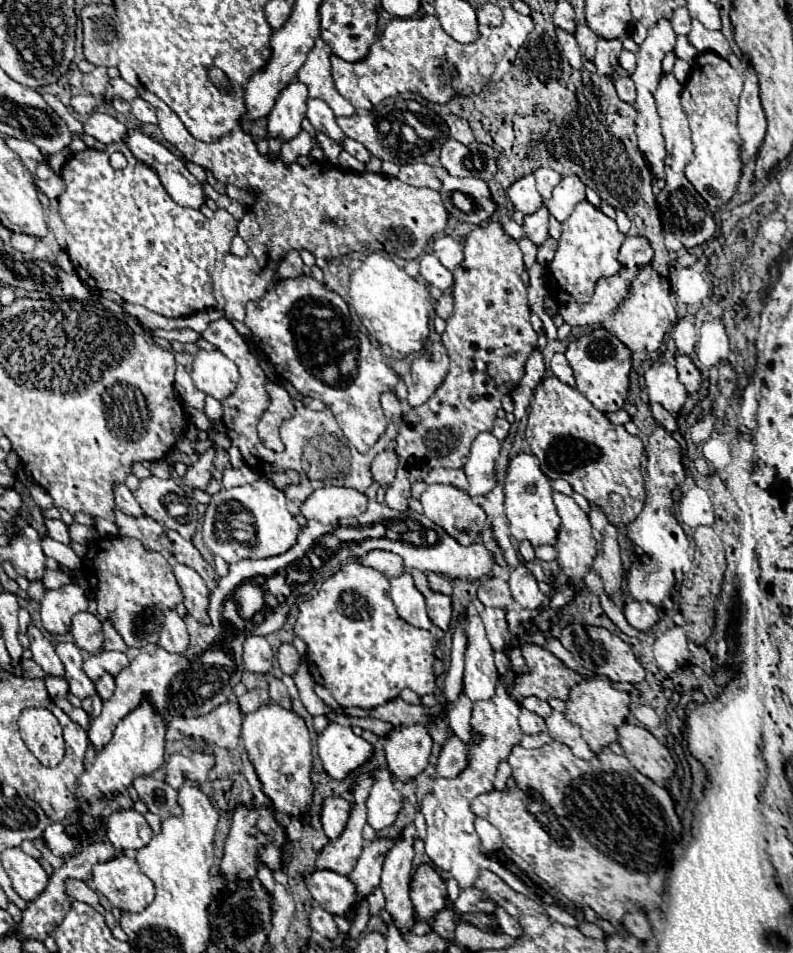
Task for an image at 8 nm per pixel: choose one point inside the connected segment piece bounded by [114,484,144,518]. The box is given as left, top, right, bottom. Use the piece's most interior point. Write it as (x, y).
(125, 501)

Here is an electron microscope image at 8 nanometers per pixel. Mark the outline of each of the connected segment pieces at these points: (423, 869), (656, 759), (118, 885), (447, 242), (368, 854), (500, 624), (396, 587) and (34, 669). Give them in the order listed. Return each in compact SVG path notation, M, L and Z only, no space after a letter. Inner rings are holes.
M420 864L410 882L410 898L414 904L416 920L422 924L432 924L436 914L448 908L446 902L446 882L440 872L430 864Z
M626 722L618 728L618 742L624 748L624 756L634 764L634 768L656 784L662 786L674 776L676 762L670 750L660 744L644 726Z
M128 856L96 864L90 888L102 892L122 912L144 910L154 900L154 882Z
M440 236L434 240L434 256L448 268L448 270L454 270L464 254L462 254L462 244L456 242L454 238L450 236Z
M374 838L372 842L364 842L362 856L358 858L352 874L348 876L356 884L358 900L366 898L378 884L382 874L382 864L386 852L394 846L394 838Z
M484 608L484 612L480 614L484 628L486 628L486 636L494 652L504 650L506 646L504 638L508 636L508 624L504 616L506 616L506 610L498 610L498 608Z
M406 572L402 574L402 578L392 578L390 580L390 598L396 606L396 612L410 622L412 626L430 630L432 628L432 620L426 614L426 604L424 604L424 596L418 592L418 588L414 586L412 576Z
M24 660L22 662L22 670L24 670L24 674L22 674L24 678L46 678L42 668L34 660Z

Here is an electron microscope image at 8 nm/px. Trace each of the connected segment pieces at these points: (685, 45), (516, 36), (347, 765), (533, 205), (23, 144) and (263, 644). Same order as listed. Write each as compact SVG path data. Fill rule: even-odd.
M678 36L678 46L676 46L676 56L686 60L686 62L692 62L694 56L698 54L698 50L688 42L686 36Z
M504 8L502 26L480 26L480 38L472 44L462 44L448 36L436 16L394 18L372 44L366 60L350 64L332 56L332 76L336 90L356 110L370 110L384 98L402 92L418 92L434 104L444 104L454 94L462 94L462 90L464 94L480 92L484 84L498 82L510 70L516 52L532 30L532 18L518 14L514 8Z
M330 722L318 736L318 756L326 774L334 780L344 780L350 772L366 764L372 754L372 744L362 736L356 736L348 726Z
M532 174L516 180L508 188L508 198L516 206L516 210L520 210L522 214L534 214L542 206L542 196L536 190Z
M6 138L6 144L8 148L12 148L20 160L24 162L24 166L34 174L38 164L44 160L44 154L40 152L40 148L28 140L16 140L16 138Z
M248 636L244 640L244 668L250 672L266 674L272 668L274 652L264 636Z

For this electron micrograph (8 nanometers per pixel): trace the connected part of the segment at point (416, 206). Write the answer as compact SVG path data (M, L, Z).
M138 86L138 94L150 102L156 108L158 126L170 144L174 144L188 162L196 162L198 166L210 170L216 180L224 184L234 184L238 188L250 190L256 196L256 204L246 210L244 218L238 222L238 234L246 240L250 254L244 258L238 258L234 254L228 254L224 258L224 268L218 270L218 259L213 270L213 292L217 300L216 308L224 310L224 318L220 320L238 320L244 323L246 315L246 302L258 300L258 288L268 290L274 280L276 280L276 268L278 262L286 256L288 250L310 250L316 258L338 258L348 252L388 252L396 254L398 258L412 260L424 254L424 248L428 240L436 234L442 232L448 224L448 212L442 204L440 192L430 190L430 188L414 188L410 184L400 182L398 178L388 178L380 174L354 174L354 172L342 172L338 168L328 168L324 162L312 162L308 168L302 168L298 164L292 164L286 168L282 160L272 162L270 156L262 156L256 150L256 142L252 136L242 132L240 128L232 130L230 134L222 136L216 142L202 142L196 140L182 124L180 118L152 92L146 88Z

